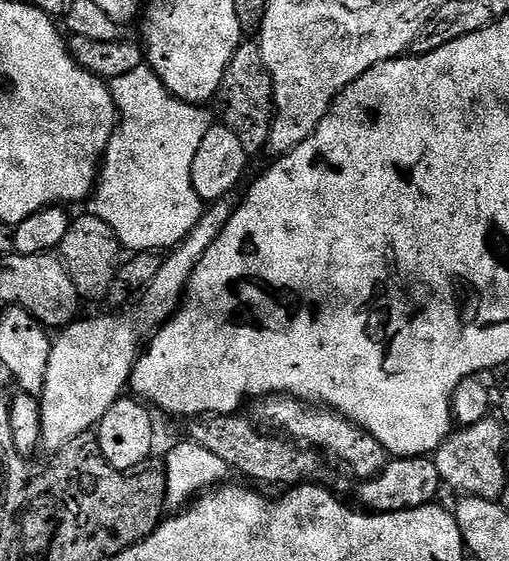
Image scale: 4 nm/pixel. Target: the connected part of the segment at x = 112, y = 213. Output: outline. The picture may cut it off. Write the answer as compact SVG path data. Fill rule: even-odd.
M147 63L137 67L137 71L129 71L126 75L121 75L116 81L110 82L110 86L111 94L115 100L117 124L111 132L111 141L107 145L107 151L101 162L101 170L97 175L97 184L89 201L89 206L91 205L90 212L96 217L105 219L105 223L109 223L109 227L113 227L120 245L132 254L170 251L187 238L189 231L193 231L193 227L197 227L197 223L203 217L205 202L199 198L193 185L193 159L197 159L197 147L201 147L201 139L205 139L205 131L211 128L213 118L206 113L206 108L203 105L191 105L188 101L182 101L172 95L165 87L165 83L161 83L159 76Z

